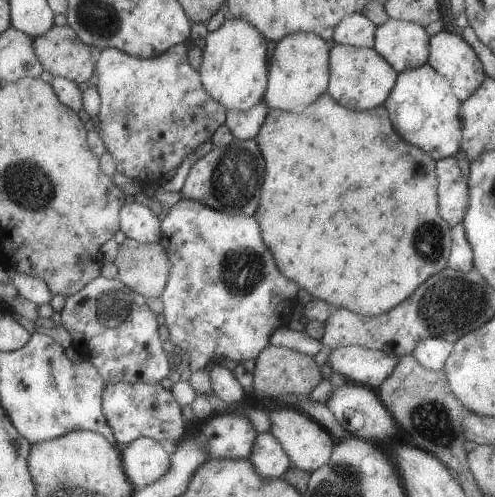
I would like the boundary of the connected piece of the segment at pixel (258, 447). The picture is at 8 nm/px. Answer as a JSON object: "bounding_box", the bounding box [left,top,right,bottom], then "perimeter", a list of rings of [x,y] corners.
{"bounding_box":[249,432,292,478],"perimeter":[[[271,432],[258,434],[249,459],[255,471],[264,478],[281,478],[292,465],[282,443]]]}

